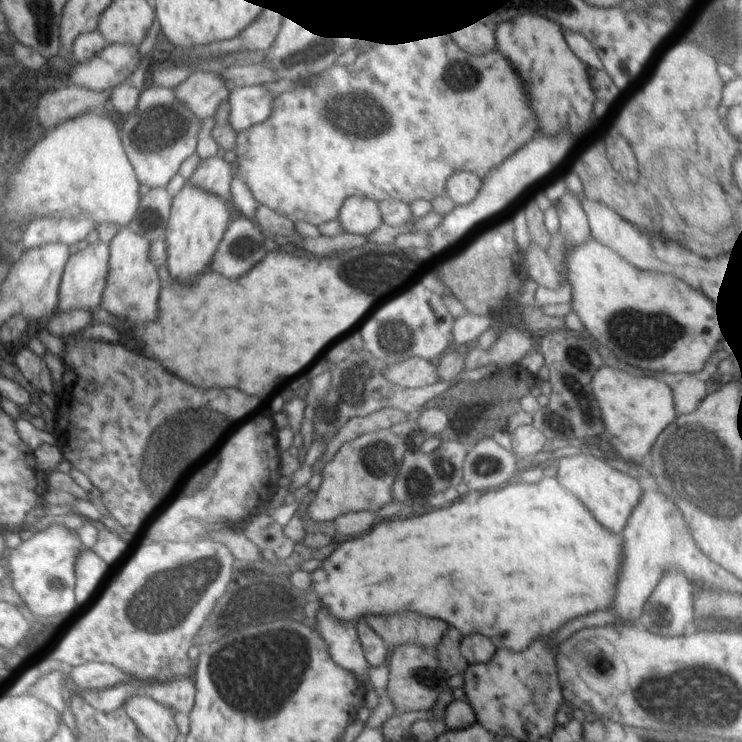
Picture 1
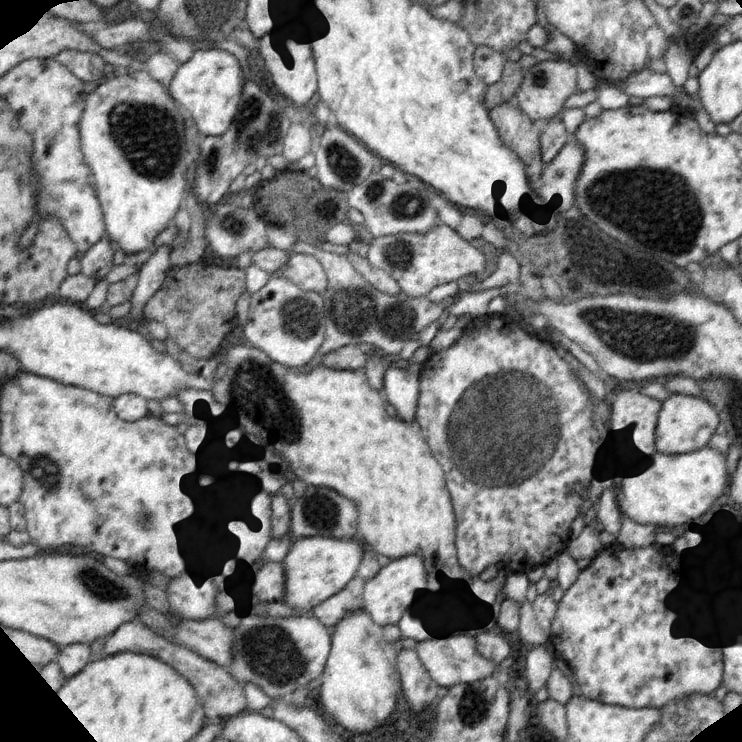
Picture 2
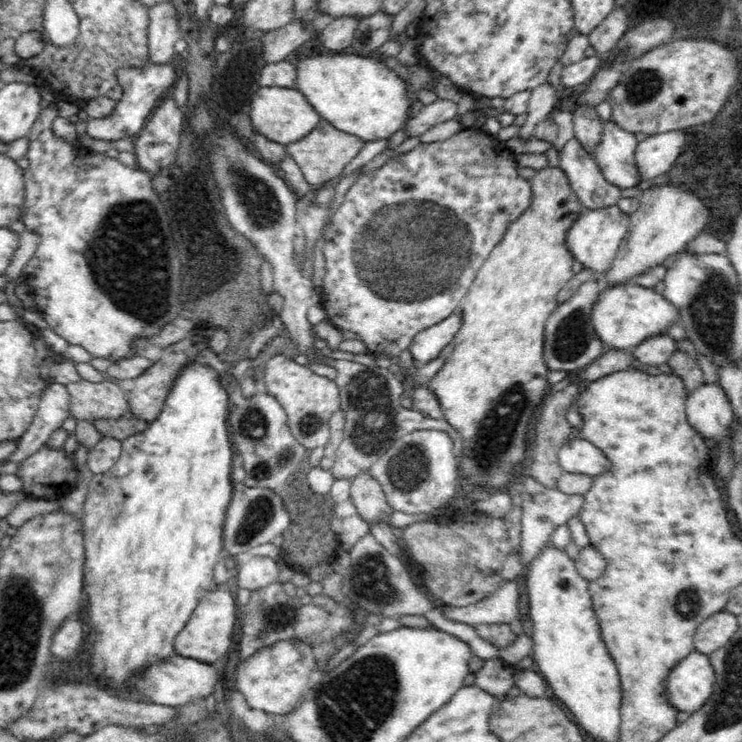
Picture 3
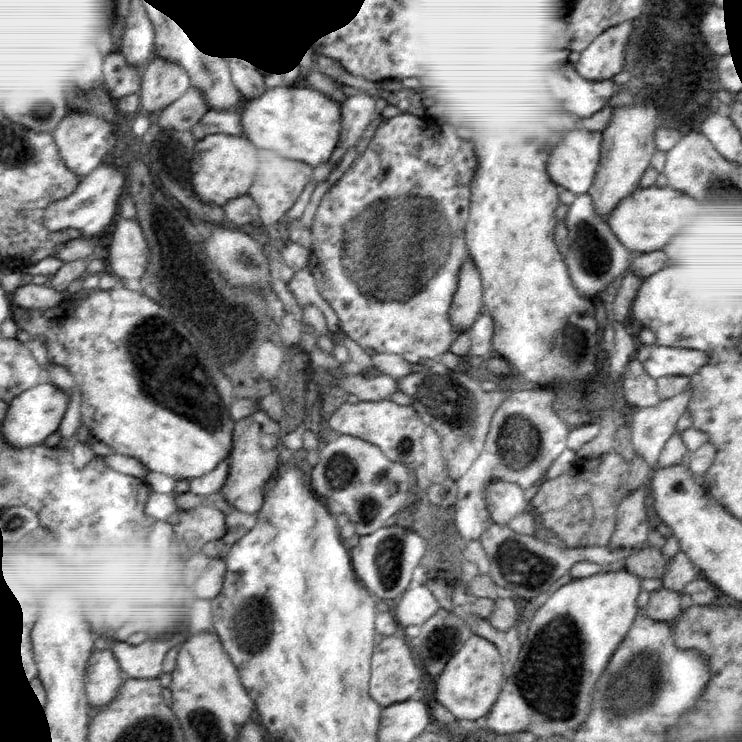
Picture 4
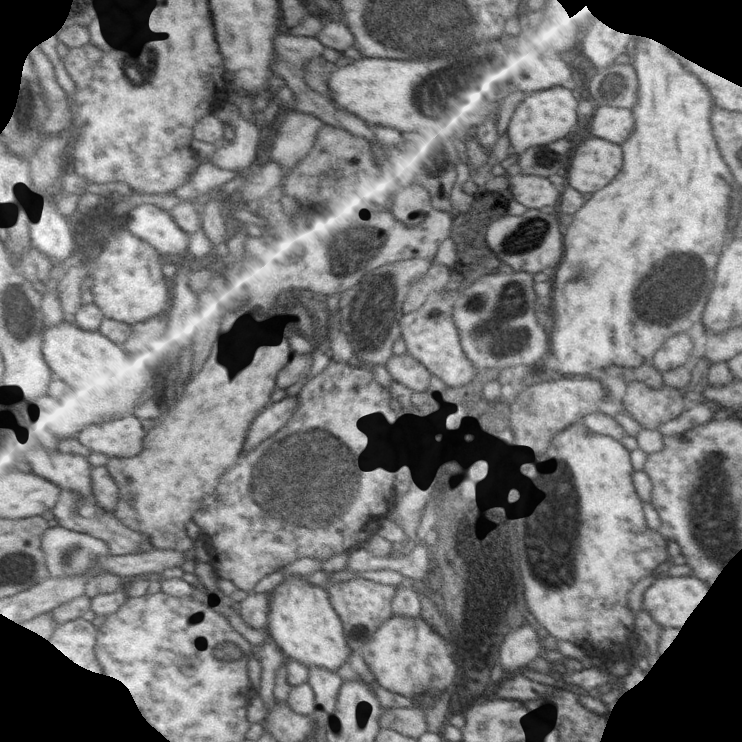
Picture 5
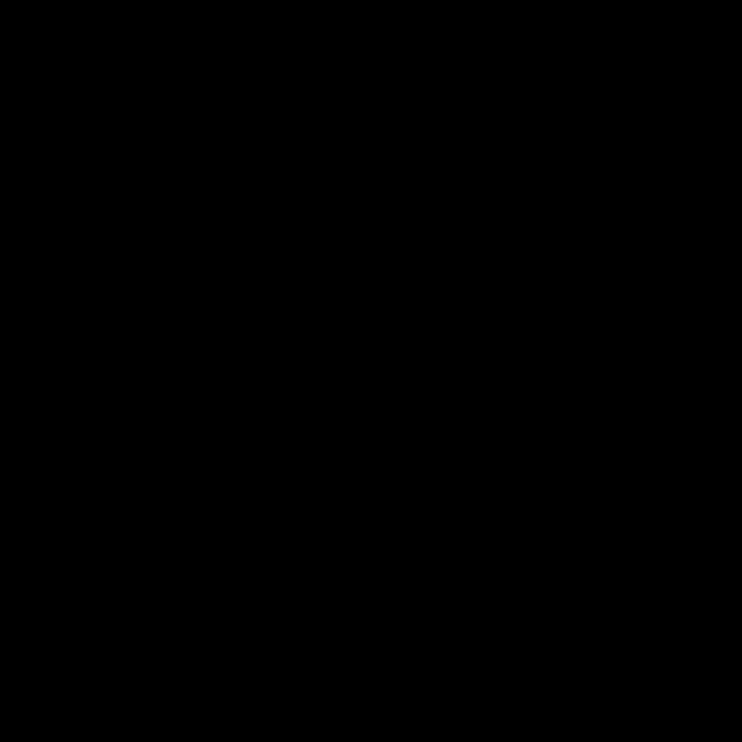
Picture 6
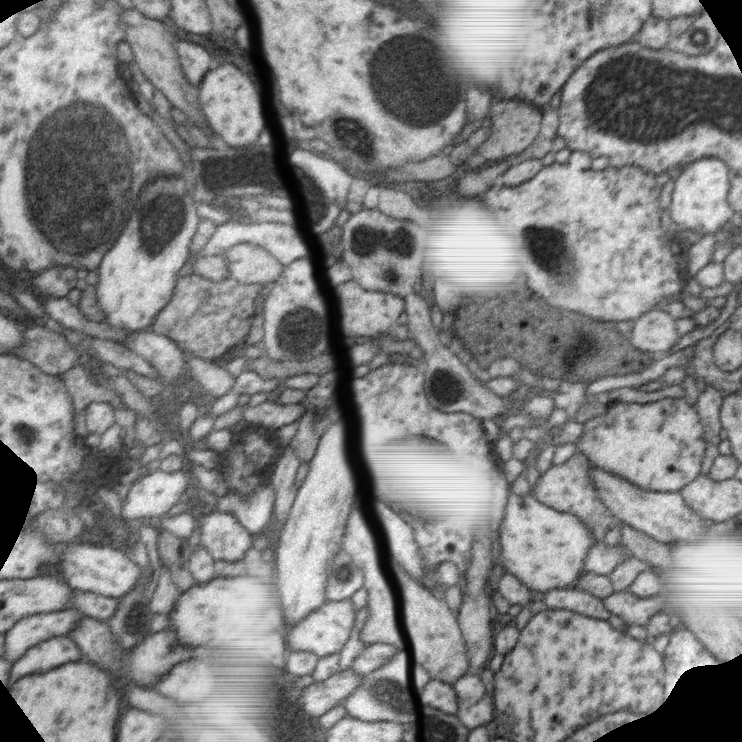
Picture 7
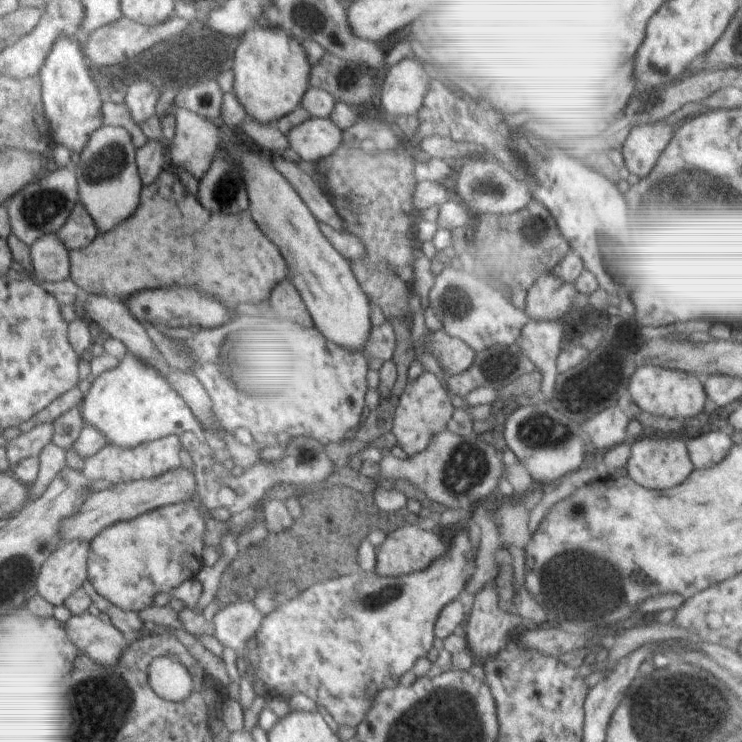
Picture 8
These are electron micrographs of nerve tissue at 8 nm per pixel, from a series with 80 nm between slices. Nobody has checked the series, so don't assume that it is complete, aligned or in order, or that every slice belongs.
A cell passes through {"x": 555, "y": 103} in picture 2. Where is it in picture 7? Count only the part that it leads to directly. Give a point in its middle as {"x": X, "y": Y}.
{"x": 516, "y": 122}

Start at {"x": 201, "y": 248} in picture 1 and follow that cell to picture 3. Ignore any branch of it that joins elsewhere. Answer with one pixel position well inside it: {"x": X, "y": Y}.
{"x": 625, "y": 316}

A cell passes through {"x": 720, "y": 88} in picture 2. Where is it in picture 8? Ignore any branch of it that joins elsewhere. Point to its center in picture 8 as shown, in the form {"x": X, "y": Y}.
{"x": 302, "y": 739}

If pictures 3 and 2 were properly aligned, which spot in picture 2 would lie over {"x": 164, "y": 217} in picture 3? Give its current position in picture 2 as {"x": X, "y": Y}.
{"x": 663, "y": 255}

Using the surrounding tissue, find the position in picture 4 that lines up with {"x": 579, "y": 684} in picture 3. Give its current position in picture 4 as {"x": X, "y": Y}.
{"x": 740, "y": 567}

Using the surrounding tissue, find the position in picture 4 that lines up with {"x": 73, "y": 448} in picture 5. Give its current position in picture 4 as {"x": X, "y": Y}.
{"x": 607, "y": 124}

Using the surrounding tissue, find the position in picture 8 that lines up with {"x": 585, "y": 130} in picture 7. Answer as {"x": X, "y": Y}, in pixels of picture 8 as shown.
{"x": 443, "y": 685}

